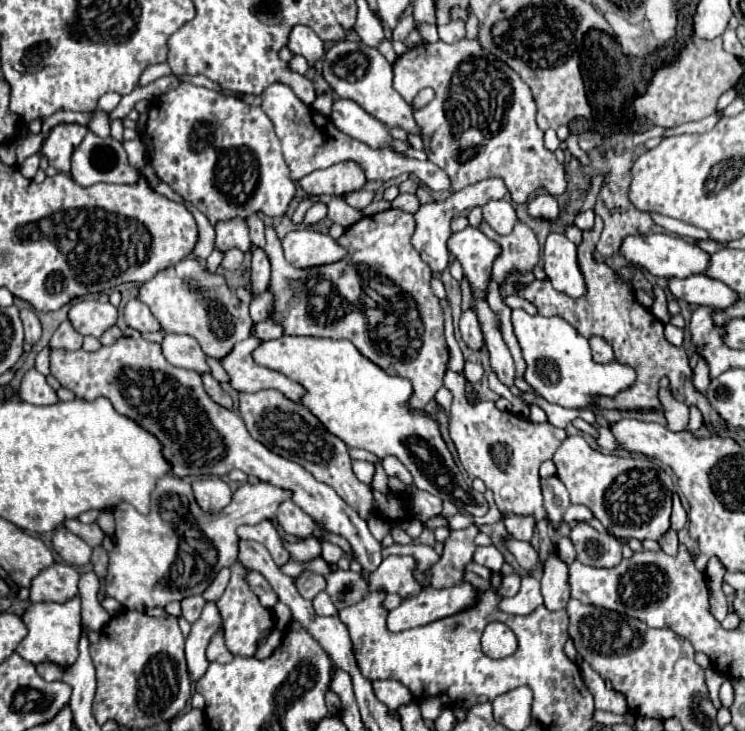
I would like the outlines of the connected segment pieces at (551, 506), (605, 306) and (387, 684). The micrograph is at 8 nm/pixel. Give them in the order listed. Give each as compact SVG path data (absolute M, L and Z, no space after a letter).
M554 475L550 479L542 479L542 495L544 495L544 507L548 511L548 519L552 523L560 523L562 521L562 515L564 511L568 509L570 505L570 499L568 499L568 491L566 487L560 483L560 479Z
M584 231L582 233L582 243L578 245L578 265L584 275L586 283L586 293L580 299L572 299L556 289L552 289L552 283L548 279L534 279L528 285L514 283L516 295L522 299L528 299L540 315L552 317L558 315L566 319L582 337L590 339L594 335L602 337L608 345L612 345L616 361L622 365L628 365L636 371L636 383L628 387L626 391L620 391L614 397L596 397L594 405L598 409L654 409L662 411L662 401L658 397L660 391L660 379L668 377L668 389L676 401L682 401L686 405L694 405L700 409L704 417L704 427L710 433L722 433L726 429L726 423L722 417L712 409L708 399L692 385L692 369L688 365L688 355L684 349L674 347L672 343L666 341L664 337L664 325L646 309L642 307L636 297L632 287L622 281L606 263L596 261L594 257L594 245L598 237L596 231Z
M376 679L376 681L372 681L372 687L374 687L376 697L378 697L382 703L386 703L392 711L394 711L396 707L404 705L404 703L412 703L412 701L414 701L412 693L408 693L408 689L406 689L404 685L400 685L398 681L392 681L392 679L380 681L380 679Z

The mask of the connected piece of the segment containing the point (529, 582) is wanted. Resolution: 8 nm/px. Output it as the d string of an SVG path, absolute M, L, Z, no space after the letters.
M526 575L522 579L522 587L514 597L504 597L500 603L500 609L504 613L514 615L530 615L542 605L542 593L540 593L540 581L532 575Z

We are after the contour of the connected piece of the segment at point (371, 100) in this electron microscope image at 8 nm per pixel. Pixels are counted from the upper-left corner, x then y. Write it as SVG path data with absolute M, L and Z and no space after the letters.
M344 39L344 41L336 41L326 51L326 55L322 57L322 63L324 63L322 77L338 97L356 101L364 111L368 111L372 117L376 117L378 121L382 121L388 127L402 127L408 133L418 133L418 127L416 127L416 121L414 121L412 113L414 113L414 109L426 105L434 97L434 93L432 93L432 89L424 89L414 99L414 103L408 105L400 97L400 93L394 91L394 87L392 87L392 67L382 57L382 53L378 49L366 47L358 41Z

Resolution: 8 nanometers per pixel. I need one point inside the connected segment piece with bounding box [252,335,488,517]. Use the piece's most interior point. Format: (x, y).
(355, 400)

